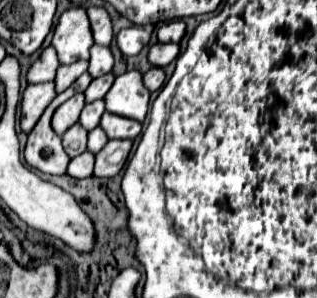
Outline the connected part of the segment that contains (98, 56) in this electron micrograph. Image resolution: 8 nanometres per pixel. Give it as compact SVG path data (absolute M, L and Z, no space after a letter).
M93 45L91 47L91 57L89 57L89 75L91 77L99 77L111 71L113 67L113 55L109 51L109 47L101 47L101 45Z

